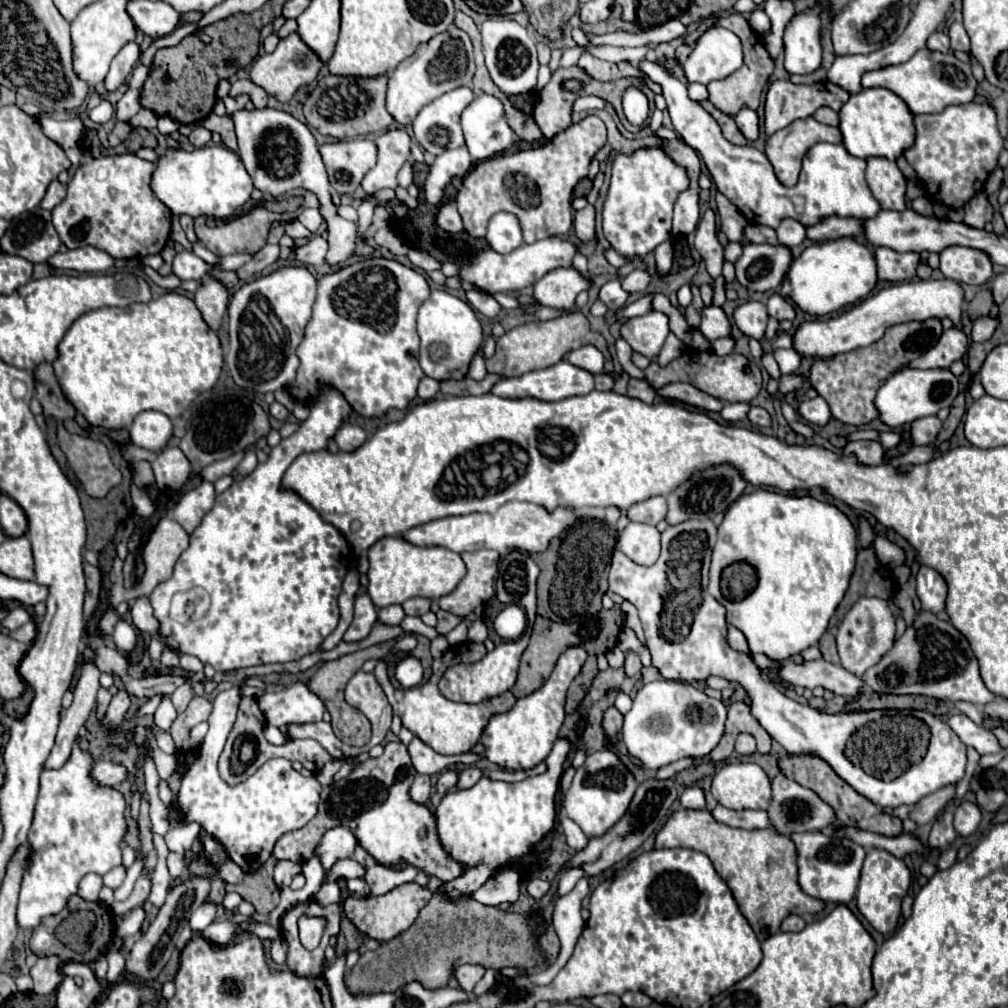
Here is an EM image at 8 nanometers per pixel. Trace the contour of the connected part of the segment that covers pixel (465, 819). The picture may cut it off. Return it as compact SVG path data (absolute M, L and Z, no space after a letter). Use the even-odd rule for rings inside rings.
M557 739L551 755L545 759L547 771L543 775L527 777L517 783L491 781L489 777L481 777L481 781L471 789L451 791L443 797L441 805L435 809L441 843L461 863L469 865L469 871L463 877L445 883L445 893L451 893L453 897L469 895L471 891L479 889L491 875L495 875L503 865L531 853L535 845L553 829L555 793L569 749L571 743L567 739Z

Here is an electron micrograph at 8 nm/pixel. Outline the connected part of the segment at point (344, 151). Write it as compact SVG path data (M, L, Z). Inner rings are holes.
M355 139L321 145L319 153L331 187L341 195L351 195L365 173L375 165L377 147L371 139Z

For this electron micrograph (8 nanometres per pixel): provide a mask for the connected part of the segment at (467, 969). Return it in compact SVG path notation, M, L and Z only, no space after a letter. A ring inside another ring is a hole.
M461 965L461 967L455 969L455 979L459 981L461 989L465 989L467 993L471 993L473 987L475 987L475 983L485 975L485 971L487 969L481 967L481 965Z

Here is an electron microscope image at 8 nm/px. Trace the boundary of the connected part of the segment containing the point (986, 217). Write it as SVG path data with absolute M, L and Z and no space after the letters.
M979 193L967 203L967 215L963 217L963 223L975 229L983 229L985 223L991 221L991 217L993 217L993 209L987 201L987 195Z

